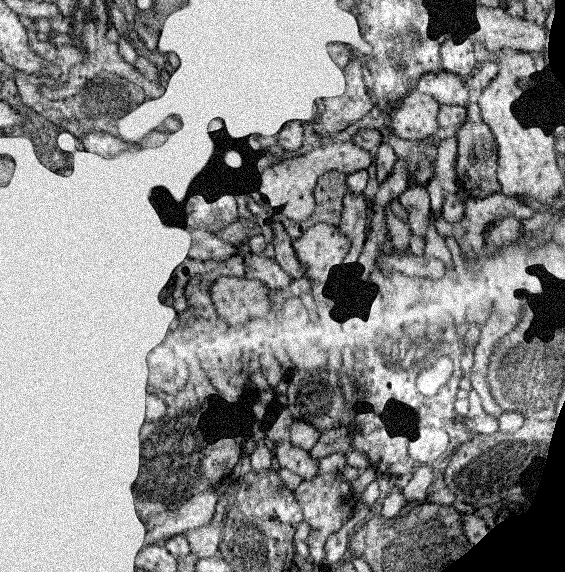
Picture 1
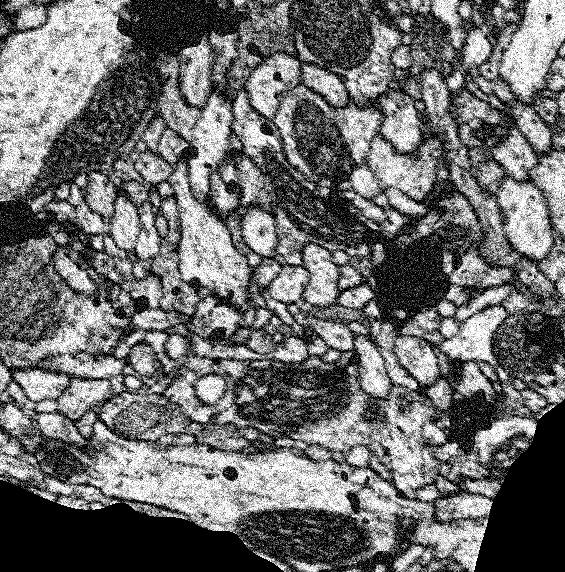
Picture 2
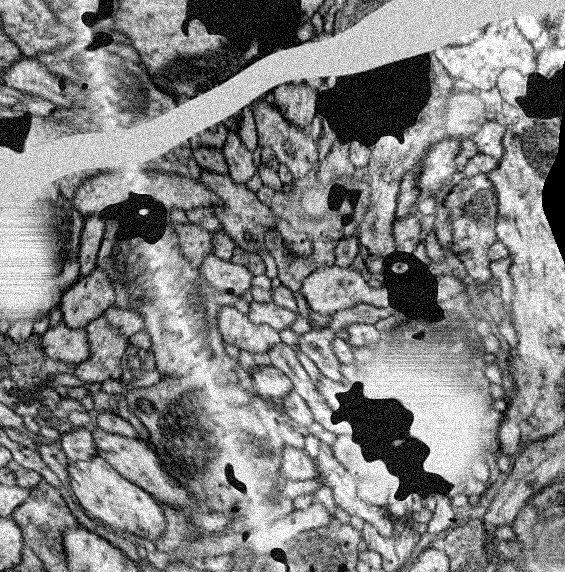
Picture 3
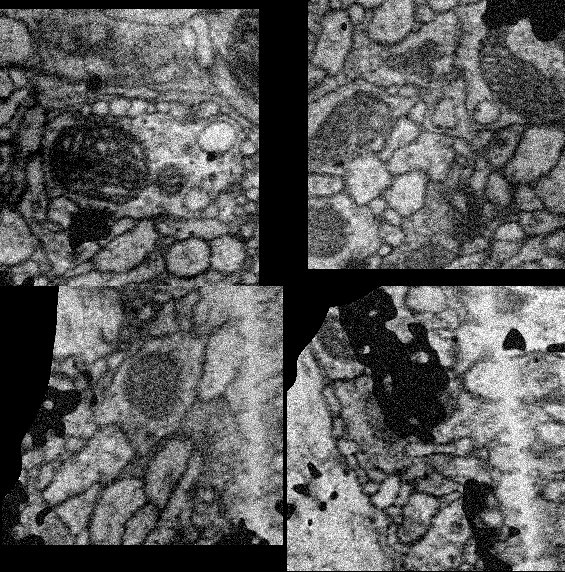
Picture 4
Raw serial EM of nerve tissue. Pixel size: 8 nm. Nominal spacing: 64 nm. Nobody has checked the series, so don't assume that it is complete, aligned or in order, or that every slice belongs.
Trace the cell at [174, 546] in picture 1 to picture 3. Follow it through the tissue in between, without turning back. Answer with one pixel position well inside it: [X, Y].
[218, 566]

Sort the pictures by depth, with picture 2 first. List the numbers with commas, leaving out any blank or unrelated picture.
2, 3, 4, 1

